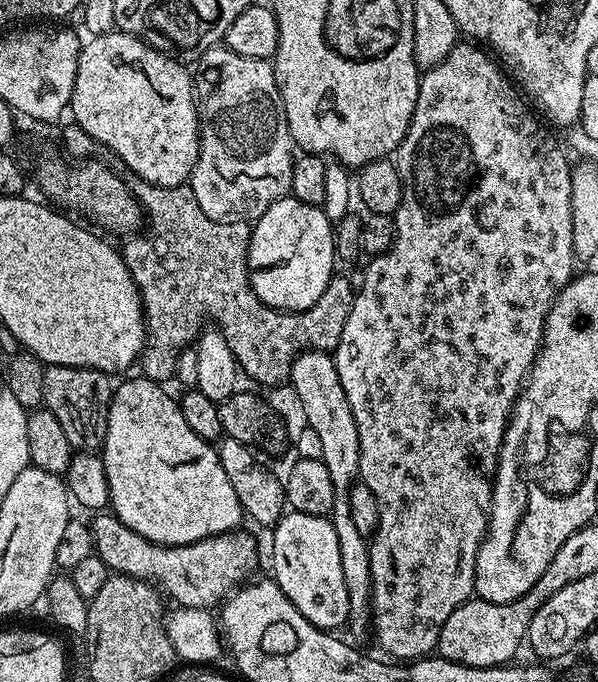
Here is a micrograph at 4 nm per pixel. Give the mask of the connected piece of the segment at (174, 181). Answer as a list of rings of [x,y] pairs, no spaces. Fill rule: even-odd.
[[[119,30],[91,37],[81,47],[78,58],[78,74],[74,78],[71,119],[90,138],[100,144],[101,149],[113,152],[143,183],[179,188],[187,185],[200,157],[200,116],[196,113],[194,76],[183,63],[172,59],[164,52]]]

